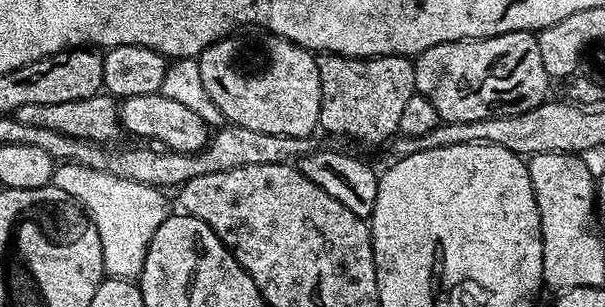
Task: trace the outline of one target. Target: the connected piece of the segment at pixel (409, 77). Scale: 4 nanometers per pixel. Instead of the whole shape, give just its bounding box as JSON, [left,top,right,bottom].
[316,54,416,146]

